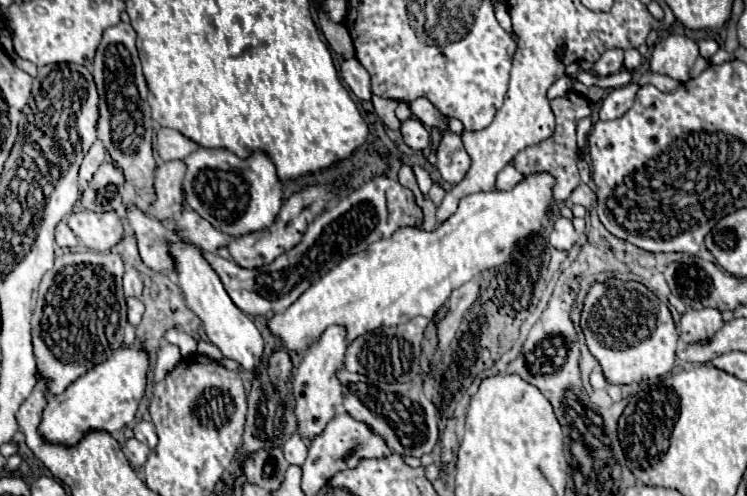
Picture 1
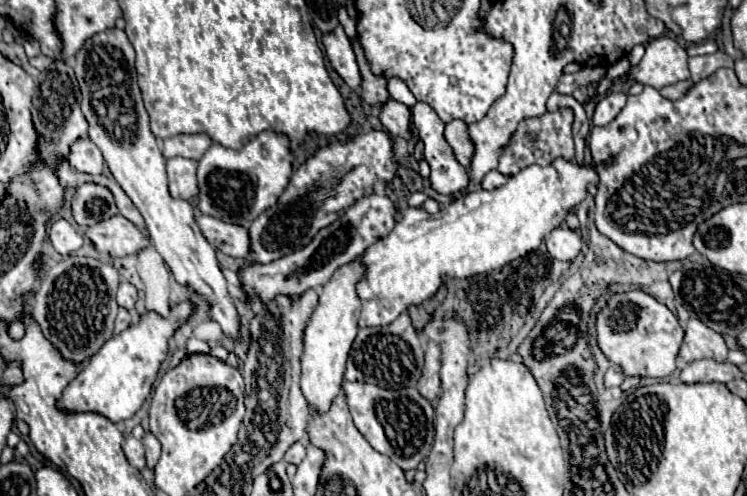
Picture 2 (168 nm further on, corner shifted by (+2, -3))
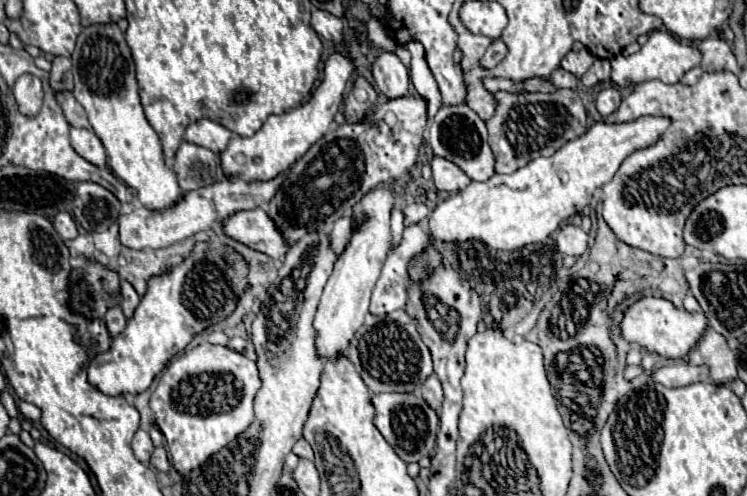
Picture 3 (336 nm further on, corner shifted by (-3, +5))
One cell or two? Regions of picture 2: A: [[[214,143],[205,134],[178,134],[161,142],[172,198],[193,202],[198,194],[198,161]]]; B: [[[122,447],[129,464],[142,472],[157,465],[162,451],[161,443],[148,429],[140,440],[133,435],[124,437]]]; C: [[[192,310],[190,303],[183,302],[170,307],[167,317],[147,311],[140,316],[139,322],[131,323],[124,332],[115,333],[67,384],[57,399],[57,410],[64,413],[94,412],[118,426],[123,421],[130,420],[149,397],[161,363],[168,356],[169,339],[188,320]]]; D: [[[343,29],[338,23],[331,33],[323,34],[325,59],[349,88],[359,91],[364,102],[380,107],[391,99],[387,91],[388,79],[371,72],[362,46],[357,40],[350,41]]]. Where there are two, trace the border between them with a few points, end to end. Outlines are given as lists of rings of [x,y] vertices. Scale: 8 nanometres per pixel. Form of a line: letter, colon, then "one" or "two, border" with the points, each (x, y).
A: two, border (166, 160), (170, 157), (180, 156), (197, 161)
B: two, border (140, 440), (145, 453), (145, 466), (147, 469)
C: one
D: two, border (353, 41), (351, 43), (352, 50), (362, 78), (359, 90)

